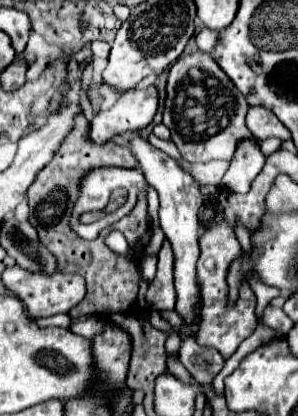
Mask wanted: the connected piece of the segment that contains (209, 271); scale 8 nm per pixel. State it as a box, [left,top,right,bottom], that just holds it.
[195,221,257,359]

